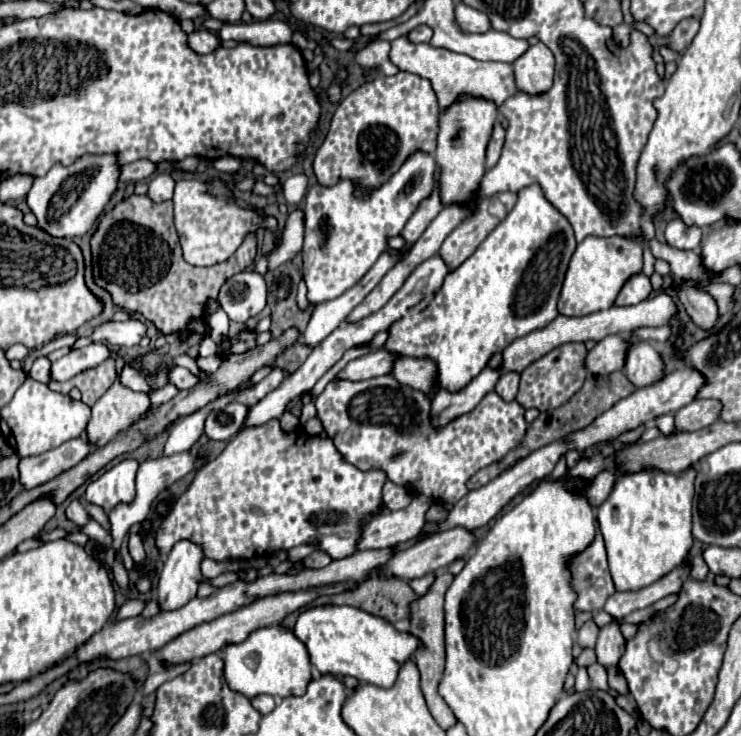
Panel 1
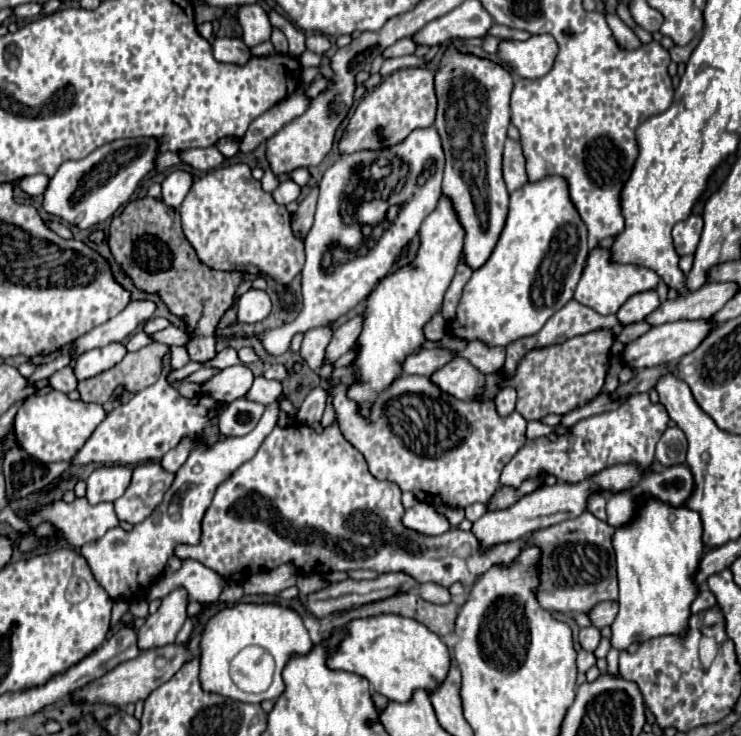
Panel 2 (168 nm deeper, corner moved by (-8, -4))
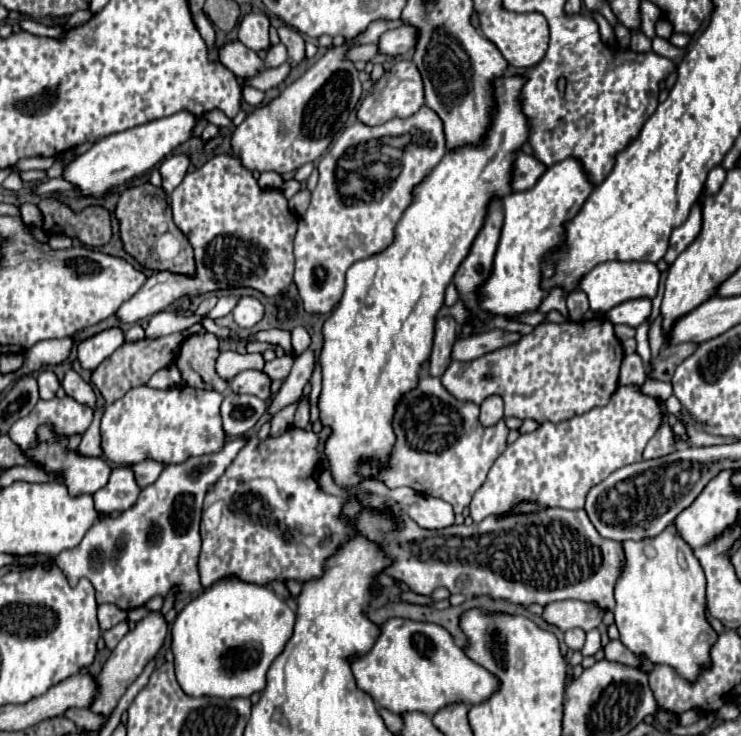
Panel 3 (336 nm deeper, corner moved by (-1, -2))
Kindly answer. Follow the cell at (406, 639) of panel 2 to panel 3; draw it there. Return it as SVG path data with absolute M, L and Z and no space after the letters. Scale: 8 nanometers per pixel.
M391 618L381 624L379 630L381 634L377 636L375 646L363 656L351 656L349 664L357 686L389 712L403 714L417 710L431 716L447 704L479 704L495 692L497 678L469 660L465 652L455 646L445 628L429 622Z

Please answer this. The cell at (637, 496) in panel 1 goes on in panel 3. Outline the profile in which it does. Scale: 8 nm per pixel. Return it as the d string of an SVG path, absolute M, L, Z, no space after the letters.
M669 524L661 536L653 540L625 540L621 542L625 562L615 582L615 624L621 642L635 654L647 654L649 662L669 664L685 680L695 680L699 670L709 664L709 648L717 640L717 632L705 620L705 574L693 550L681 540L675 524Z

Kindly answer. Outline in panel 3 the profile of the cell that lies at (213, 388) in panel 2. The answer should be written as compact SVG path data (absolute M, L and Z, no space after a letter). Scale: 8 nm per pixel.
M243 370L229 382L229 388L235 394L255 394L261 400L267 400L271 396L269 384L271 384L271 380L263 372L259 372L259 370Z

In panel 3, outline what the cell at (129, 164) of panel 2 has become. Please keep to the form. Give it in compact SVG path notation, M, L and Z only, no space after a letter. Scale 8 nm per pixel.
M177 112L173 116L153 120L149 124L141 124L131 130L105 136L103 140L95 142L85 154L77 156L73 162L69 162L63 168L63 180L73 184L83 198L105 198L107 194L111 194L113 188L123 186L125 182L133 180L135 176L147 172L161 158L165 158L169 152L173 152L179 144L189 140L195 124L197 124L197 120L193 114Z

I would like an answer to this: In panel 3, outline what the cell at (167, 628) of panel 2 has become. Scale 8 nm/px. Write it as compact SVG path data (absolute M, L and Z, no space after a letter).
M149 612L143 620L137 622L137 626L133 630L129 630L125 634L125 638L115 646L115 650L111 652L109 660L105 662L103 670L97 676L99 688L97 688L97 698L95 698L93 706L91 706L93 712L105 714L105 716L109 716L113 712L117 700L123 696L127 686L143 672L145 664L161 650L167 632L169 632L169 626L167 626L167 620L165 620L163 612Z

